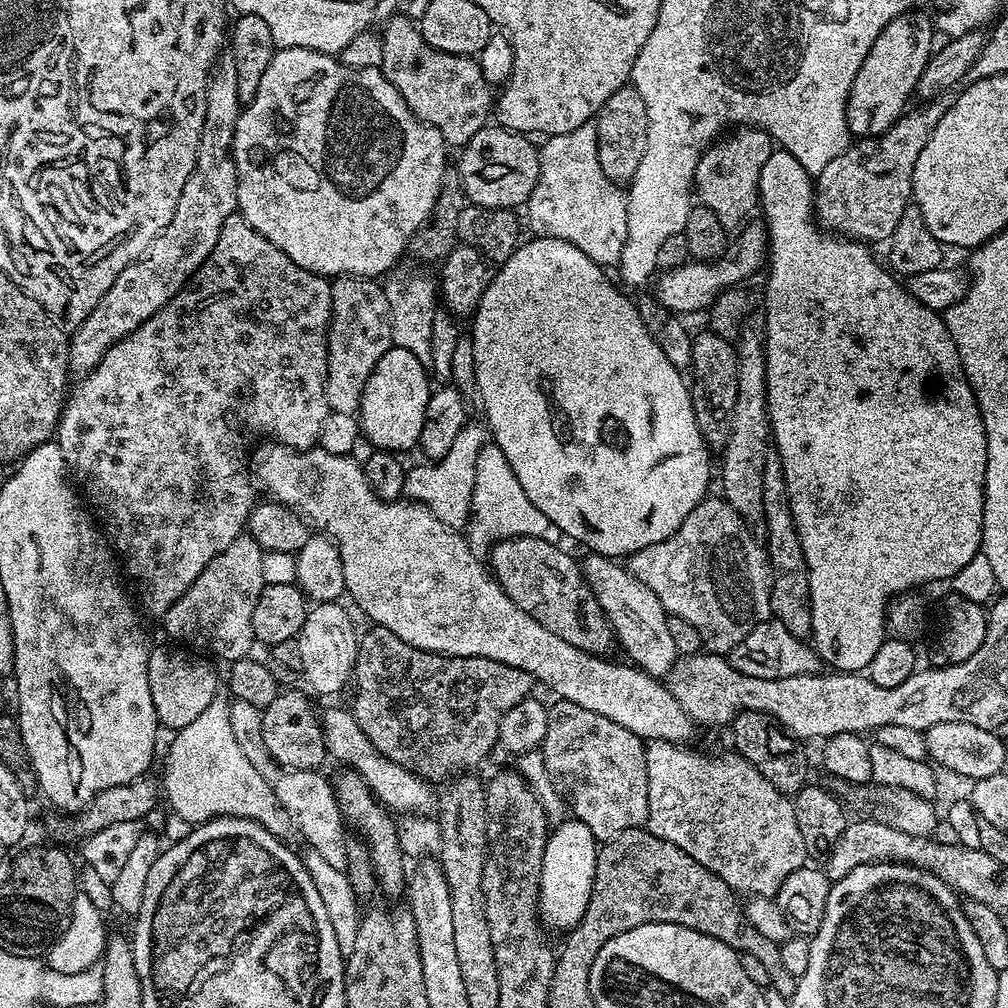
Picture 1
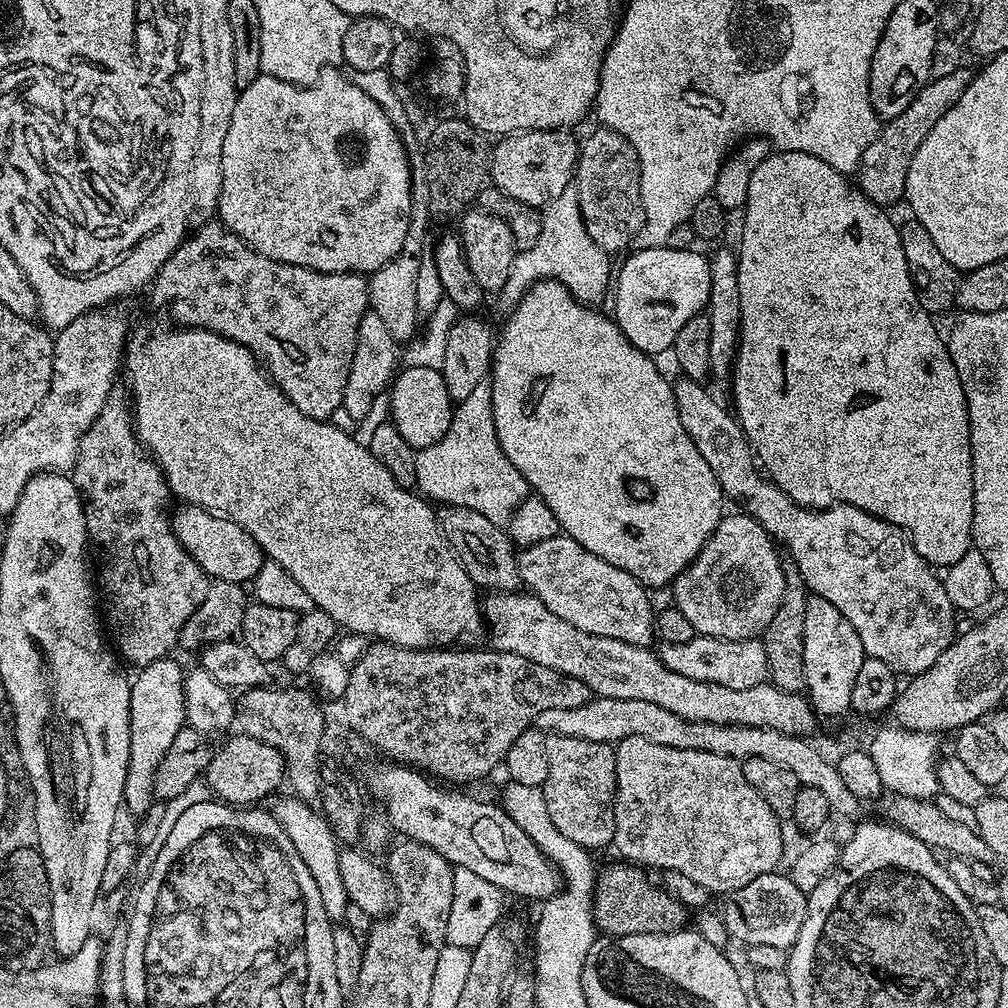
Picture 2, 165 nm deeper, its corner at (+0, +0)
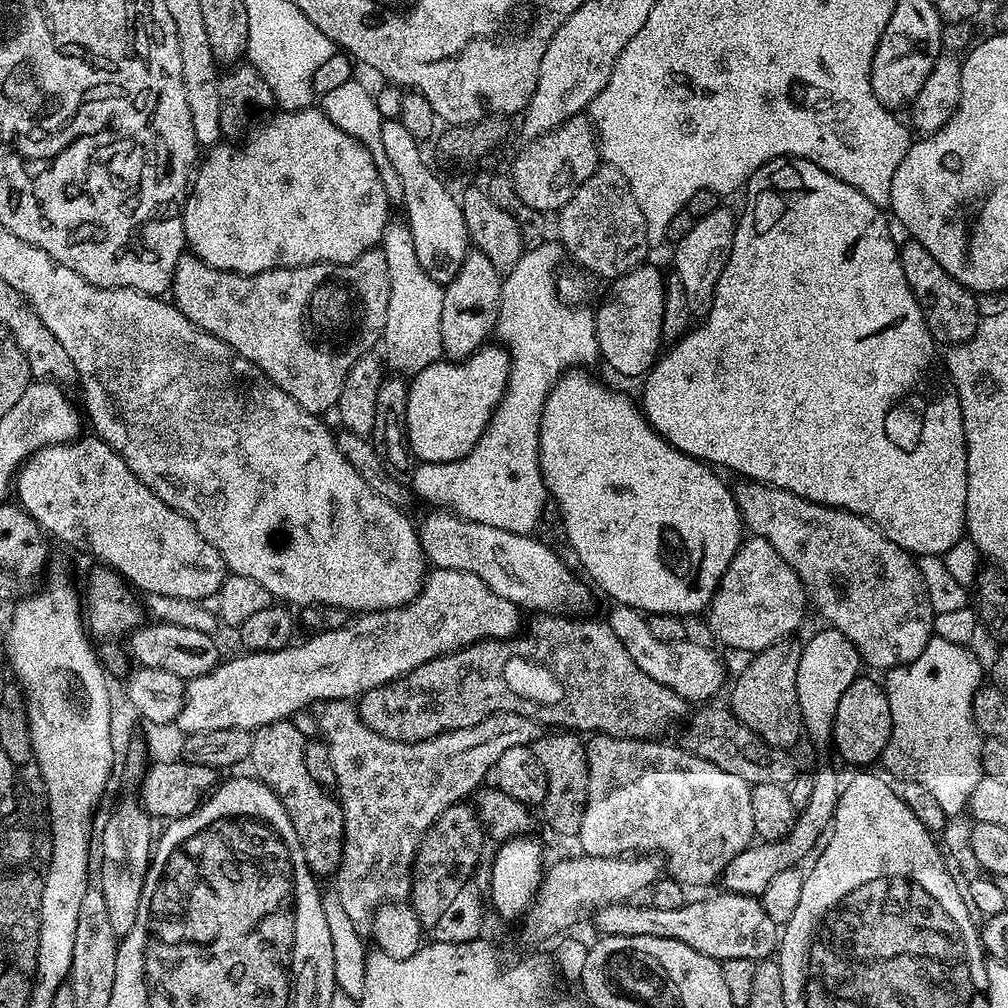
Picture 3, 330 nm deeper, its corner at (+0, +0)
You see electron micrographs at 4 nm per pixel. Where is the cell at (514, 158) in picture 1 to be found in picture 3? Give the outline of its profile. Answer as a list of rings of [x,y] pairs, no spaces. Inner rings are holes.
[[[581,114],[570,118],[553,132],[547,132],[536,140],[525,143],[524,149],[516,156],[510,175],[514,190],[522,197],[526,206],[545,214],[559,213],[560,209],[574,198],[578,186],[596,173],[602,164],[602,149],[598,139],[596,125],[587,115]]]

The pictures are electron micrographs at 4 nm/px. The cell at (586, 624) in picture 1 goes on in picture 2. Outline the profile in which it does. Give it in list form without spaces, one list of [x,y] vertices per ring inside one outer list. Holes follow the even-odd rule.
[[[451,506],[441,507],[438,519],[453,554],[459,558],[466,574],[470,574],[477,589],[492,588],[488,590],[514,592],[521,587],[518,548],[511,535],[501,525],[490,522],[490,518],[478,514],[478,510]]]

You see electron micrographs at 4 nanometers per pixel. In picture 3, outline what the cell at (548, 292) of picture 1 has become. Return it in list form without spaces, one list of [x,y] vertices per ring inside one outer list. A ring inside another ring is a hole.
[[[573,370],[561,376],[553,386],[544,403],[538,438],[544,486],[548,489],[549,497],[553,501],[556,499],[556,504],[560,507],[560,516],[564,519],[564,532],[568,535],[568,544],[572,547],[573,554],[580,559],[581,566],[584,567],[583,575],[593,585],[596,583],[610,599],[616,600],[612,602],[626,608],[634,608],[638,612],[670,614],[681,618],[689,618],[688,616],[694,615],[695,612],[703,613],[712,603],[712,595],[719,588],[720,579],[724,577],[724,572],[730,566],[734,554],[740,549],[742,537],[746,532],[737,497],[735,495],[732,497],[731,490],[720,481],[719,471],[713,470],[703,460],[687,456],[685,452],[674,447],[669,440],[663,440],[648,423],[637,401],[635,404],[630,397],[623,396],[622,393],[615,392],[604,384],[599,384],[594,377],[587,376],[584,372],[587,371]]]

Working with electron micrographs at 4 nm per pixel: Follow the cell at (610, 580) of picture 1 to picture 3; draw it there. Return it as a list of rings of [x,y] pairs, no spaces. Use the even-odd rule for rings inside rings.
[[[432,510],[424,521],[418,524],[420,545],[424,551],[425,561],[433,569],[449,568],[459,572],[469,572],[486,582],[494,594],[506,598],[521,610],[533,608],[536,614],[584,614],[592,604],[592,596],[588,593],[589,585],[583,579],[576,580],[576,576],[560,561],[556,552],[551,552],[546,545],[532,534],[507,532],[498,530],[494,526],[482,526],[478,522],[461,520],[459,516],[447,510]]]

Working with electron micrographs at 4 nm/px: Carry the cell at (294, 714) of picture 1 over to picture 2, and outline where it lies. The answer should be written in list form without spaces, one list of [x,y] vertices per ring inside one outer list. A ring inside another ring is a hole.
[[[238,732],[213,753],[205,771],[207,787],[221,801],[233,806],[248,806],[272,793],[285,781],[286,764],[280,752],[269,744],[262,744],[253,736]]]

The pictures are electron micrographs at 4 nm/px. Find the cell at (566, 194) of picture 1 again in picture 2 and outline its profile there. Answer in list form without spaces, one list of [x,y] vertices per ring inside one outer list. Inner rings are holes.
[[[575,191],[563,192],[543,209],[542,234],[538,234],[538,242],[534,242],[534,246],[530,246],[530,250],[517,251],[514,266],[510,266],[510,278],[506,278],[506,286],[499,292],[499,299],[504,299],[508,306],[519,304],[521,298],[536,285],[538,278],[562,282],[577,298],[583,297],[583,292],[596,292],[606,289],[607,286],[609,289],[608,260],[610,260],[609,253],[603,252],[594,242],[594,238],[590,238],[590,234],[586,230]]]

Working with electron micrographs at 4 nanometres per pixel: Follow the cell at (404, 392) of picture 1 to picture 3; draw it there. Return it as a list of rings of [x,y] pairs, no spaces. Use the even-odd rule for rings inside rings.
[[[482,347],[473,356],[459,362],[431,364],[411,377],[406,402],[406,426],[408,427],[408,447],[417,461],[425,464],[453,464],[454,461],[470,454],[478,438],[482,438],[493,410],[504,397],[510,371],[507,352],[503,347],[492,347]]]

